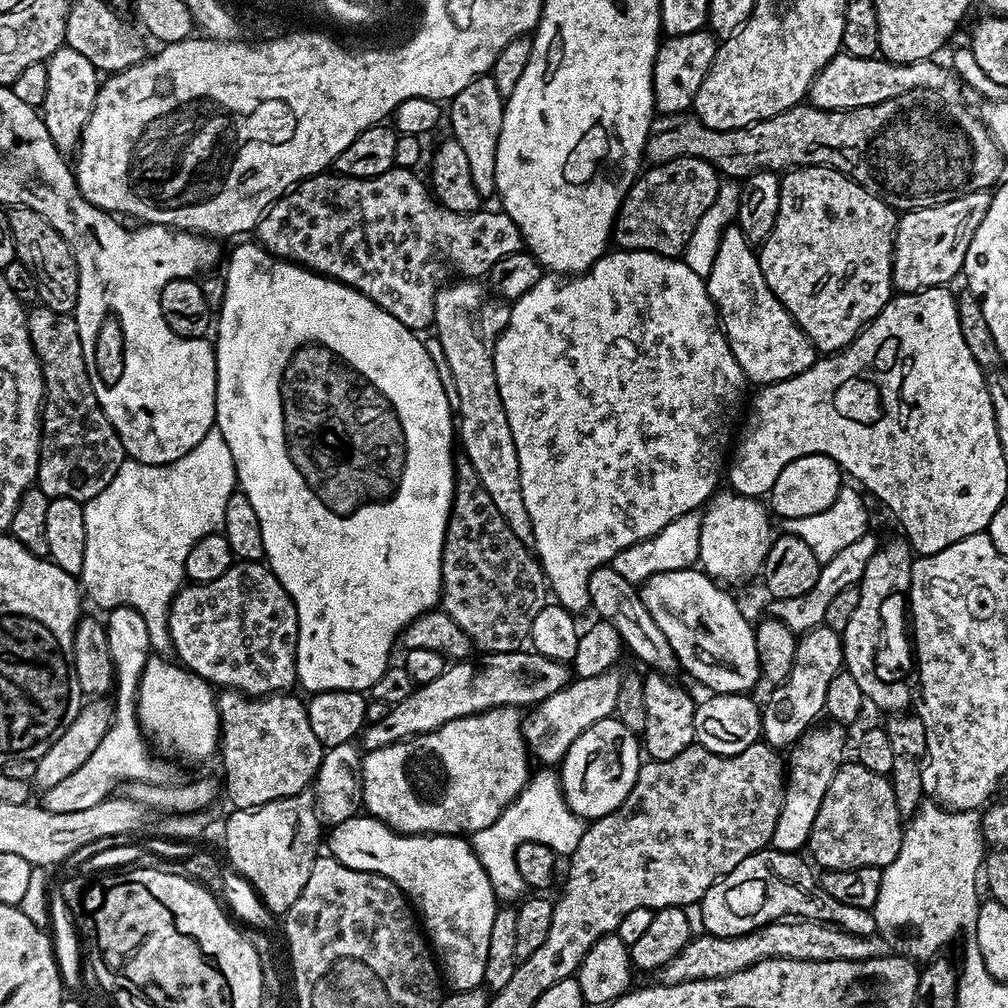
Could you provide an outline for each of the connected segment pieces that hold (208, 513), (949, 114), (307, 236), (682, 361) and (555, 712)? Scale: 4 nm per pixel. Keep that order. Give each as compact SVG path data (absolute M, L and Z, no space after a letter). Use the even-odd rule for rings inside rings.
M214 426L190 450L190 454L182 454L169 464L143 464L131 458L125 458L122 466L118 466L118 474L110 478L110 486L102 490L94 498L83 501L86 518L86 558L82 562L78 580L83 591L103 610L111 610L118 606L130 606L146 618L146 630L150 630L152 652L168 654L172 652L172 639L168 633L168 607L176 597L186 577L186 554L194 550L194 546L206 534L223 529L226 517L226 504L237 491L236 467L230 454L230 446L226 446L226 438Z
M923 91L911 92L878 102L878 106L862 106L845 112L827 112L801 102L782 114L774 114L774 118L725 132L707 128L691 111L665 112L652 121L644 158L649 165L665 164L674 158L702 158L728 178L747 178L761 170L791 170L809 164L823 164L825 168L845 172L854 182L870 190L870 194L882 198L882 202L897 210L929 208L950 202L962 194L995 189L1001 183L1006 156L979 115L975 111L967 112L960 104L953 108L939 108L924 96L927 95Z
M392 168L386 174L378 174L378 178L350 178L339 174L321 174L311 176L308 180L303 180L301 184L296 185L289 192L279 196L273 202L264 217L255 226L254 236L261 248L265 248L271 256L277 256L283 260L289 260L292 264L298 264L301 268L309 268L312 272L318 272L321 276L328 276L331 280L342 282L346 286L356 288L366 298L370 298L382 310L386 310L386 314L390 314L394 318L398 318L398 322L402 322L402 326L413 330L421 330L420 328L429 327L434 318L434 302L436 294L442 287L442 279L440 275L444 272L444 264L449 264L460 278L484 278L492 271L492 267L498 262L502 262L504 256L509 256L524 248L524 235L520 233L520 228L514 222L514 218L510 218L510 214L506 214L503 210L495 210L496 212L483 212L477 210L474 212L452 212L449 208L441 206L434 199L433 193L430 191L429 185L424 184L416 177L417 173L410 168Z
M609 250L605 252L604 255L599 256L599 258L597 258L584 272L565 279L568 280L565 284L560 280L563 279L556 274L541 275L540 281L530 290L526 290L526 294L522 294L522 298L511 301L508 310L508 324L496 340L494 358L492 361L494 362L494 378L498 382L498 394L502 398L502 406L506 410L506 422L510 422L510 434L514 438L514 450L518 454L522 502L526 502L526 514L530 514L530 522L532 523L531 547L534 549L536 559L540 561L540 566L547 580L547 586L550 589L551 595L554 597L555 603L560 604L567 612L581 614L580 612L586 610L588 612L590 608L588 579L596 568L600 568L604 565L611 565L613 558L622 550L626 550L630 546L634 546L638 542L642 542L646 538L658 534L658 530L662 530L667 524L674 522L682 514L703 509L708 501L712 499L718 488L716 483L718 483L719 480L721 483L722 473L726 468L726 457L729 455L730 445L734 440L734 432L732 436L732 427L736 424L736 415L739 414L740 403L744 400L746 381L744 379L742 366L738 366L738 362L734 358L734 354L728 345L728 340L724 336L724 329L720 327L720 315L717 314L716 304L712 301L708 293L705 277L694 274L694 270L690 270L690 266L686 266L683 259L654 254L653 252L643 252L642 250L634 250L633 252Z
M609 670L602 674L594 674L594 678L573 679L558 694L550 694L541 704L535 705L532 712L523 717L524 742L528 745L528 751L533 757L541 760L541 765L556 766L564 759L566 750L594 722L602 722L609 719L616 711L618 702L618 686L621 673Z

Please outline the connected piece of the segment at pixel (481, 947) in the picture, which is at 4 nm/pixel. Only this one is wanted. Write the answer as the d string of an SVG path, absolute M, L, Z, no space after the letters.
M377 823L375 827L376 832L337 831L340 832L337 836L332 836L329 840L327 837L327 851L338 862L342 862L342 866L350 866L350 870L362 870L370 874L382 874L382 878L390 878L394 886L403 890L413 909L422 917L422 928L429 945L434 949L443 983L451 991L461 992L481 987L486 974L486 954L490 950L490 930L494 927L498 901L471 843L463 835L409 836L407 832L396 832L388 824Z

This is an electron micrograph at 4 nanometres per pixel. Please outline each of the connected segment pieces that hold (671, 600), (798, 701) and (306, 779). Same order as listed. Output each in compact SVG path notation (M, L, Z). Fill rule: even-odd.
M693 566L682 570L655 572L639 585L639 594L650 615L658 627L666 634L666 639L673 647L681 669L689 672L700 684L705 684L709 693L740 692L751 693L756 683L761 683L756 629L753 621L744 617L742 609L736 605L727 587L721 586L712 577L706 575L699 567Z
M811 628L796 641L796 653L790 674L771 689L768 701L760 709L760 735L763 743L777 750L791 749L807 728L813 727L816 715L824 712L826 690L844 668L844 642L833 628Z
M224 690L215 697L216 709L220 715L218 756L219 759L224 759L222 788L226 796L228 792L228 800L233 809L257 808L278 798L296 796L315 781L316 771L326 749L318 742L318 738L314 738L314 730L310 730L305 701L292 695L243 696L241 692Z

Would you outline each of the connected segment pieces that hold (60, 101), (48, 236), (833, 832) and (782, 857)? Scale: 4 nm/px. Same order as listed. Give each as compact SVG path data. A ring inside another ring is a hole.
M68 45L59 48L46 63L48 80L42 115L46 130L50 130L50 138L54 138L54 146L58 146L60 152L68 154L79 145L82 130L94 110L96 92L100 89L101 81L96 67L78 50Z
M8 208L10 230L14 233L16 258L28 268L37 282L39 303L55 312L75 313L78 302L78 266L66 238L33 208Z
M844 762L834 774L822 806L818 806L818 818L814 818L806 848L812 851L811 859L816 859L824 870L882 870L898 858L903 837L902 817L894 803L891 779L874 774L874 770L866 770L861 764Z
M769 846L738 862L730 874L717 880L700 899L704 932L709 936L744 936L774 920L803 918L820 920L850 934L873 935L877 926L871 911L858 906L846 906L846 902L830 898L830 894L822 890L817 873L808 869L809 861L804 861L802 857L794 852L779 852Z

